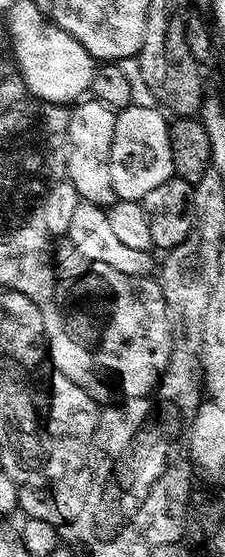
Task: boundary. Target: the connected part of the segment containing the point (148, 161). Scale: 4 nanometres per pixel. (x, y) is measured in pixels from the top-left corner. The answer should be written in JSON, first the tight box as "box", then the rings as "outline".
{"box":[110,104,174,201],"outline":[[[133,104],[117,113],[114,140],[110,144],[110,184],[114,184],[117,199],[141,201],[158,184],[166,184],[166,180],[174,177],[169,125],[169,119],[155,105]]]}

